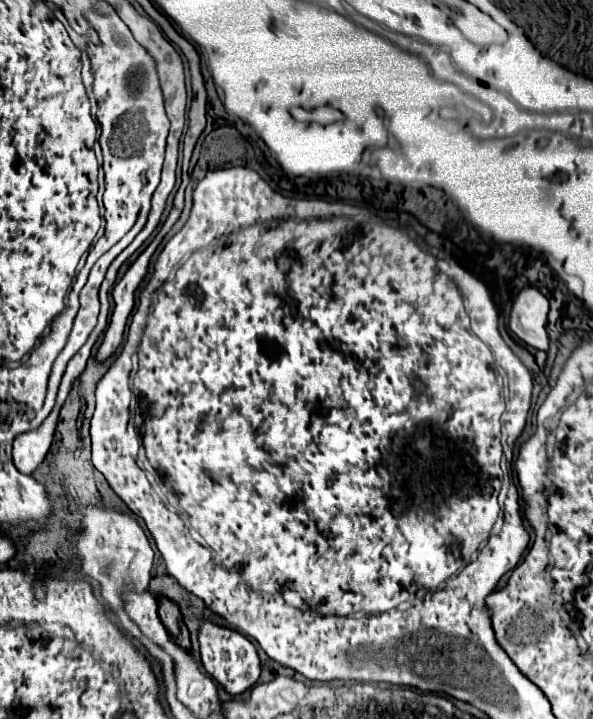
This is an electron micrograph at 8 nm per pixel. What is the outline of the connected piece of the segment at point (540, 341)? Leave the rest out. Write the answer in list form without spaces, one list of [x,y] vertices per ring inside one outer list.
[[[526,287],[518,293],[512,313],[510,313],[510,329],[530,347],[548,351],[550,339],[546,331],[550,303],[548,299],[534,287]]]

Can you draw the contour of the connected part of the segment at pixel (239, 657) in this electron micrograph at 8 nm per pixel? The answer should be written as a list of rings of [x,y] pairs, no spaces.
[[[204,621],[200,625],[198,641],[200,641],[200,655],[202,655],[202,665],[204,665],[206,673],[210,677],[214,677],[230,695],[242,695],[246,689],[250,689],[258,681],[258,677],[260,677],[258,653],[254,649],[254,645],[238,631]]]

